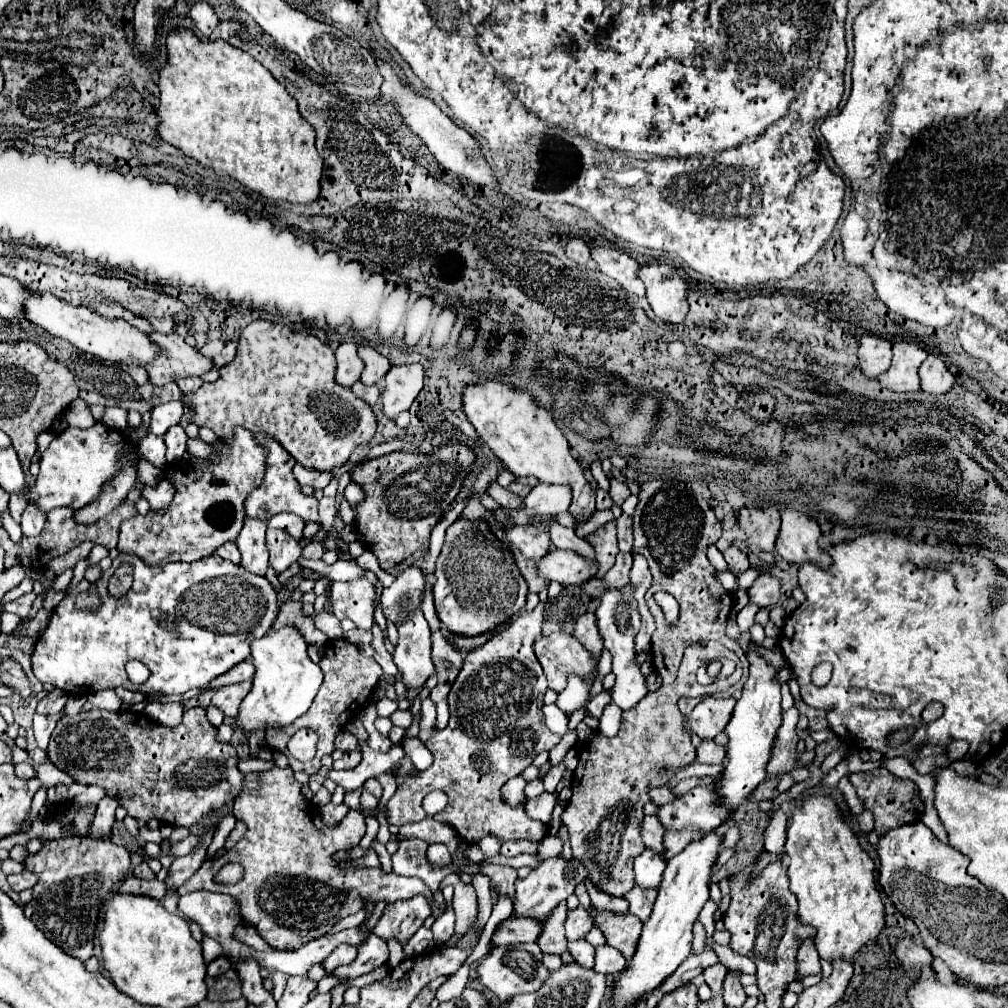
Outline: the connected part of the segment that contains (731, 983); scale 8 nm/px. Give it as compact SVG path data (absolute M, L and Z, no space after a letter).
M728 971L724 979L722 991L724 991L724 1003L728 1007L740 1007L746 1001L746 993L740 985L740 975L742 975L740 971Z

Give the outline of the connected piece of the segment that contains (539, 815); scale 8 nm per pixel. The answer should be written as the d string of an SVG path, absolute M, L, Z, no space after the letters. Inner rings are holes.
M542 793L540 797L530 799L530 801L526 803L526 813L528 813L532 819L542 819L542 821L548 823L548 819L550 819L550 817L548 817L548 809L552 807L552 803L556 803L554 795Z

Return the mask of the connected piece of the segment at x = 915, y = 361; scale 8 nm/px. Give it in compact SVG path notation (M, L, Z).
M900 341L894 343L894 357L888 371L884 371L878 381L882 387L892 391L920 391L918 367L928 357L928 351L916 343Z

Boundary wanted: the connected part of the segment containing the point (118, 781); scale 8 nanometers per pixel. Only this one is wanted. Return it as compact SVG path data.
M202 707L184 711L184 717L180 725L176 727L160 725L148 715L136 713L130 709L120 709L120 711L92 709L88 713L82 711L74 717L70 715L62 717L50 735L50 745L46 753L48 753L48 759L58 769L72 775L74 781L84 783L84 785L104 787L110 797L120 795L122 807L128 811L128 815L132 815L138 821L136 841L142 849L142 855L152 857L144 851L144 845L149 841L154 843L163 841L159 829L151 830L146 827L152 815L160 819L160 823L166 823L172 827L176 825L192 827L208 813L220 809L224 803L226 805L232 803L238 797L240 787L244 783L244 775L236 769L238 753L230 743L218 743L216 735L218 735L218 729L208 723L206 711Z

